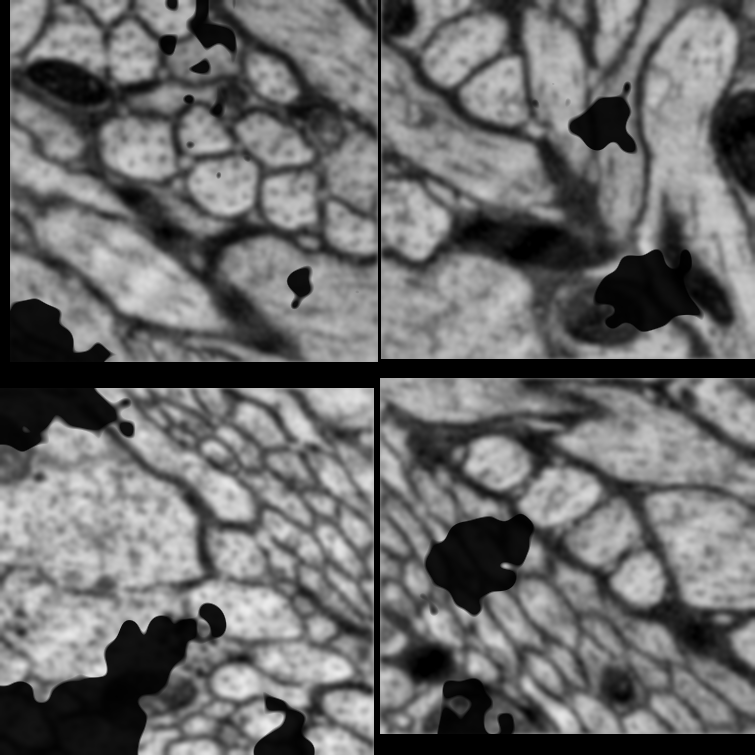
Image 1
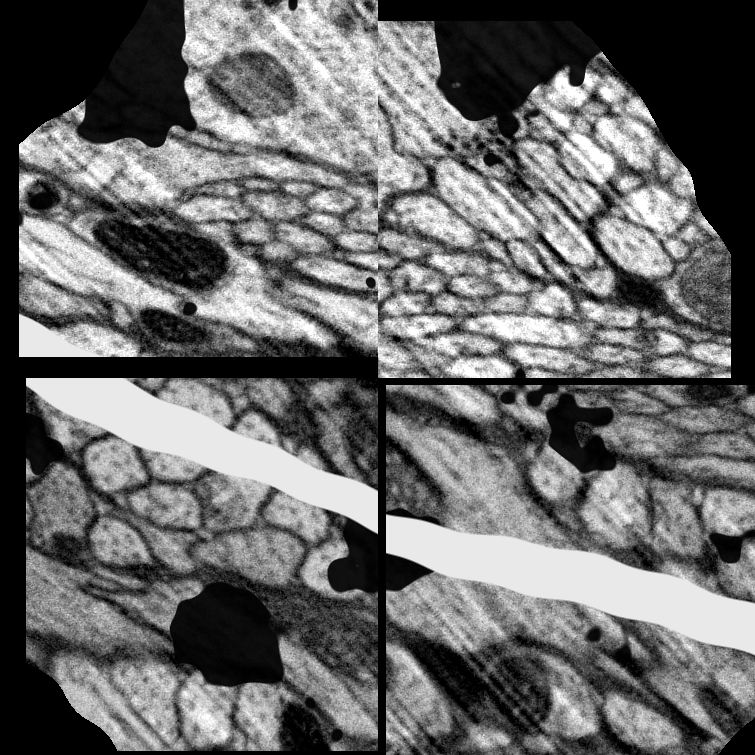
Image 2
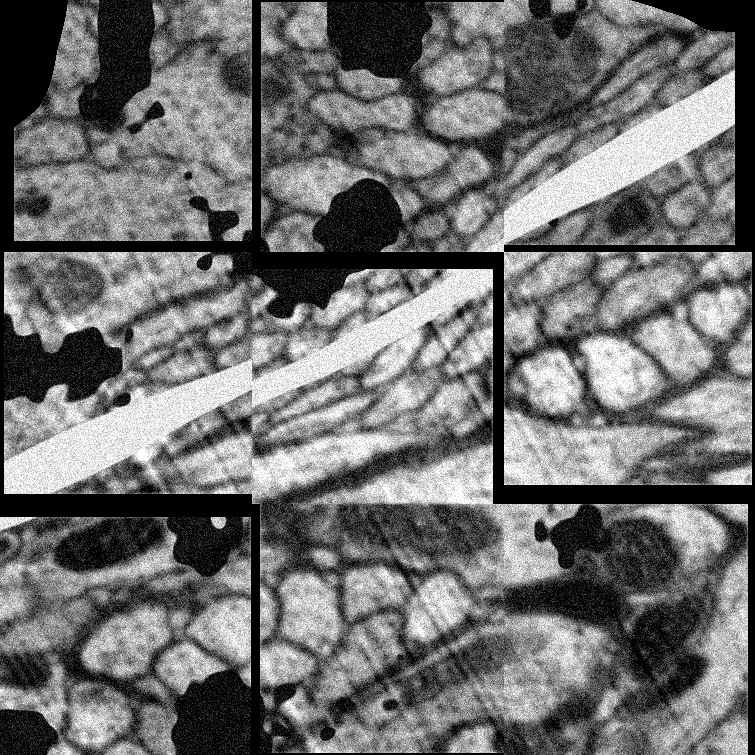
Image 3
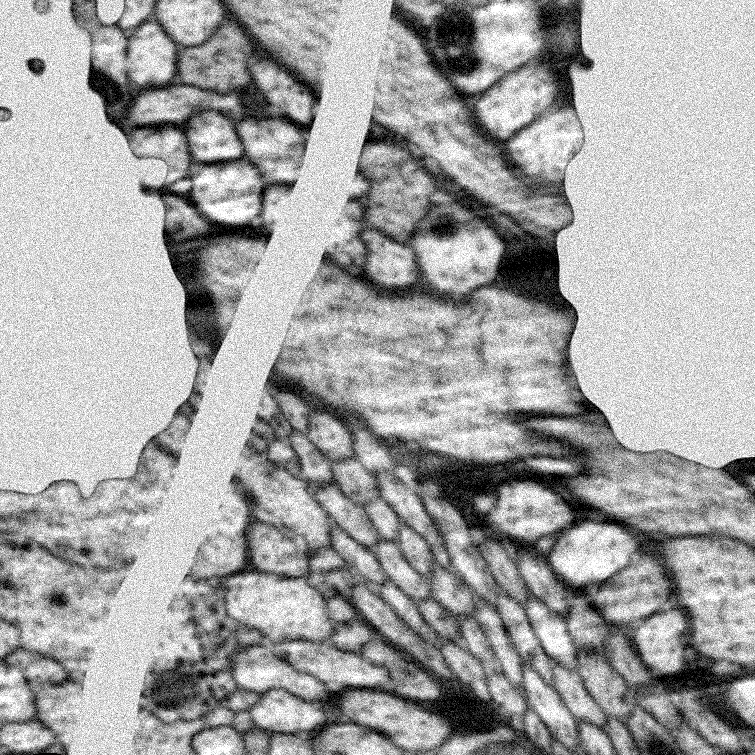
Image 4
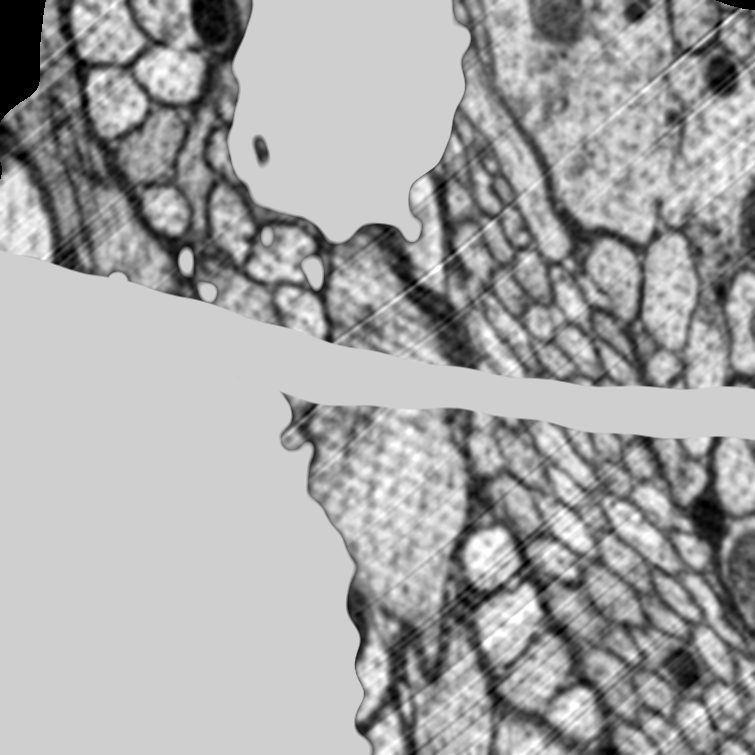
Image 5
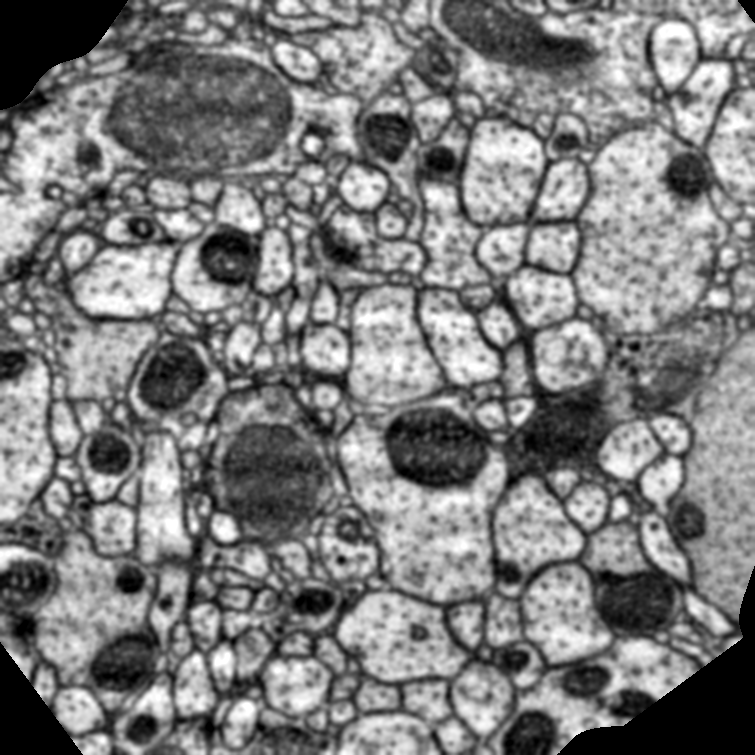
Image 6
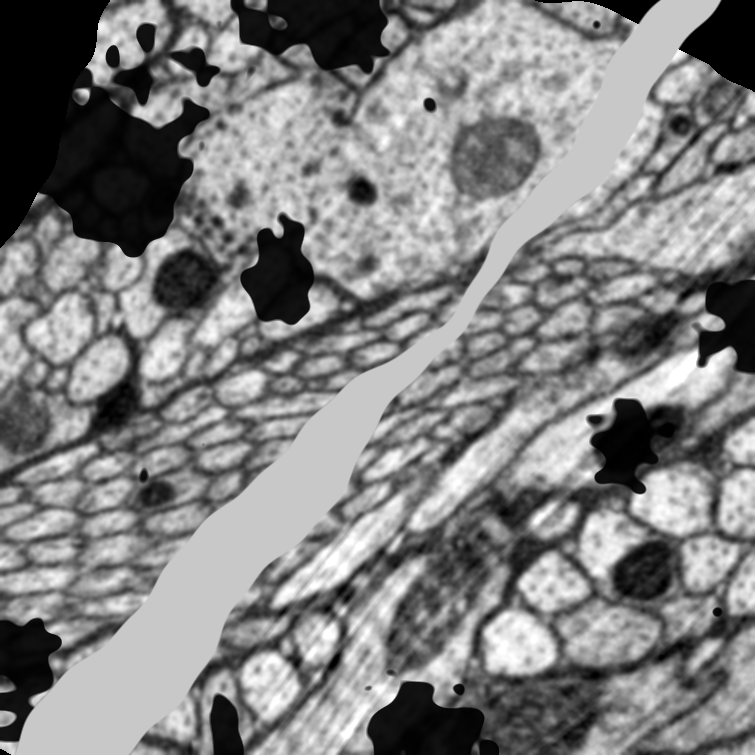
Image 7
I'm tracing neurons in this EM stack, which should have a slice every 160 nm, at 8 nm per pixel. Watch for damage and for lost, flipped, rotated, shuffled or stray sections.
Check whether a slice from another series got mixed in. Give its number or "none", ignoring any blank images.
6

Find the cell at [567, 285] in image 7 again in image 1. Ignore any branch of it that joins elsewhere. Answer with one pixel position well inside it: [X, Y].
[183, 418]

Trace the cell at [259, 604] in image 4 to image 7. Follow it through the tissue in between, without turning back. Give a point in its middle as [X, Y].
[242, 302]

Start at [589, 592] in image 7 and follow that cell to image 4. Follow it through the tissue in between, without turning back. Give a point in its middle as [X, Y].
[393, 264]

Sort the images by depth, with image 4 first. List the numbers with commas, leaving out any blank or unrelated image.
4, 1, 5, 3, 2, 7

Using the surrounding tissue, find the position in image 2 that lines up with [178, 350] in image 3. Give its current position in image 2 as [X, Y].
[294, 188]

